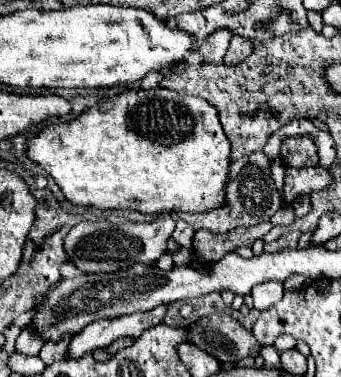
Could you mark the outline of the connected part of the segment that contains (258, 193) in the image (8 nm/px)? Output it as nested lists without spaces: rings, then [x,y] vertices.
[[[247,164],[243,166],[241,174],[233,180],[227,182],[227,202],[215,210],[209,210],[209,212],[203,212],[203,214],[187,214],[187,212],[181,212],[181,210],[175,210],[175,214],[185,220],[187,224],[193,226],[193,230],[209,230],[209,232],[227,232],[227,230],[233,230],[237,226],[255,226],[259,222],[265,222],[265,220],[271,220],[273,214],[281,208],[279,204],[279,194],[275,190],[275,184],[271,180],[269,174],[265,174],[259,166],[255,164]]]

